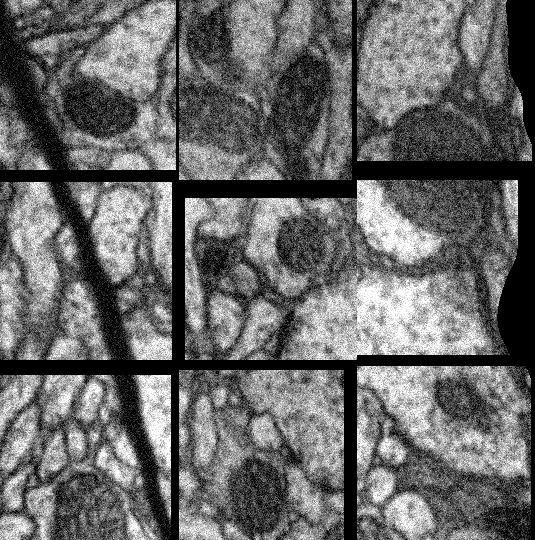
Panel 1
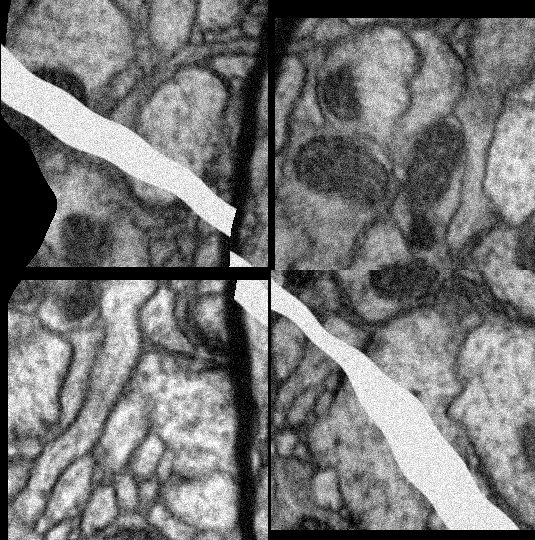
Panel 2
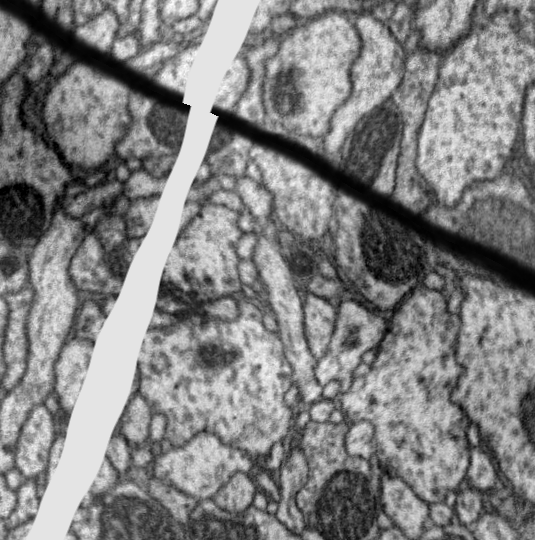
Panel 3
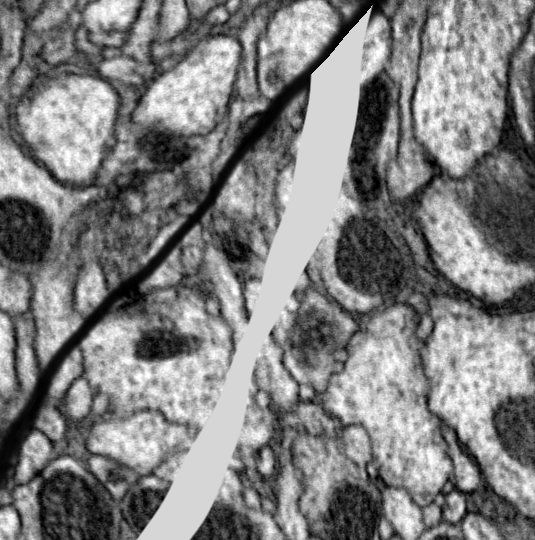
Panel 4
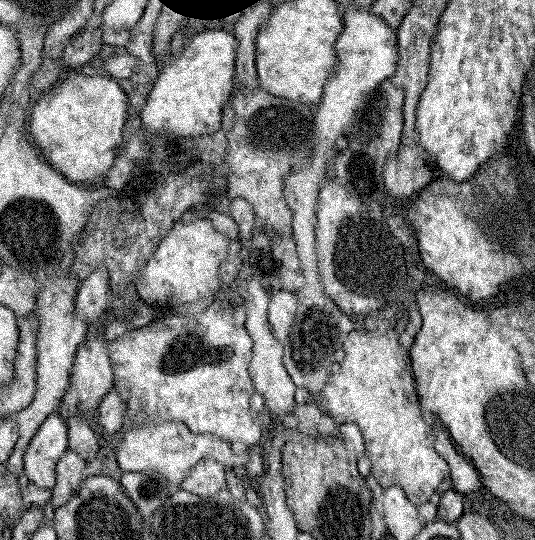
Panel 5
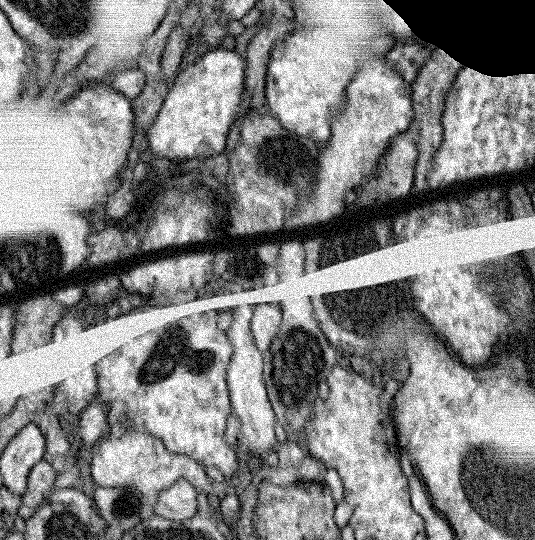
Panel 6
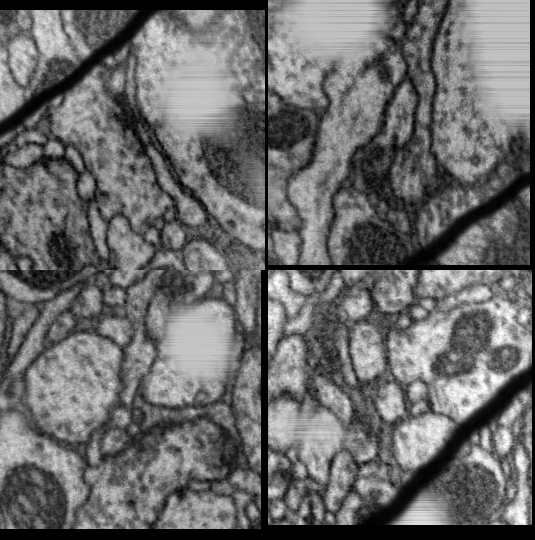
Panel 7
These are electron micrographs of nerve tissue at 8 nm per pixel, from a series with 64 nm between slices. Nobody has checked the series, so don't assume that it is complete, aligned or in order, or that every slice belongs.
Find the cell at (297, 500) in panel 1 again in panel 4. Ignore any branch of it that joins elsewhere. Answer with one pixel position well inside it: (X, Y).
(404, 515)

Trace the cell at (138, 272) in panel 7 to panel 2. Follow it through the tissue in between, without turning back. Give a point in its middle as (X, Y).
(218, 10)

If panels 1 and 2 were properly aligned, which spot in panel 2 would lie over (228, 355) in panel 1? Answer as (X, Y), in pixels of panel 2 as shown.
(282, 386)

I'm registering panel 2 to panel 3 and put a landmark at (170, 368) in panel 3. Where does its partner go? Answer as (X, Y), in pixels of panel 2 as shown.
(189, 409)

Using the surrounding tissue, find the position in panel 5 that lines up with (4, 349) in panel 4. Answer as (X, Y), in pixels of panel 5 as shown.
(7, 346)

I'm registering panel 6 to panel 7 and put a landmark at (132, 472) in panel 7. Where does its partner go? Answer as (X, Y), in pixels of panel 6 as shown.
(133, 238)

